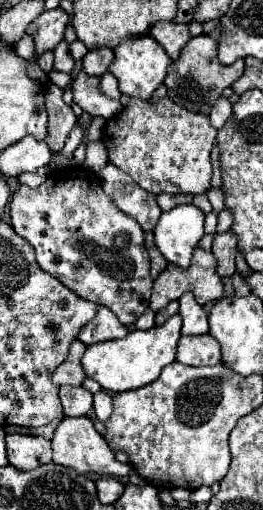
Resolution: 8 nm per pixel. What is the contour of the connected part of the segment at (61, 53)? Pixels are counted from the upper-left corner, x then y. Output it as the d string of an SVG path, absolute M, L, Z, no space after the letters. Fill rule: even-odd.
M64 40L54 50L54 70L66 72L66 74L72 74L72 70L74 70L74 60L72 60L72 54L68 50L68 42L64 42Z

